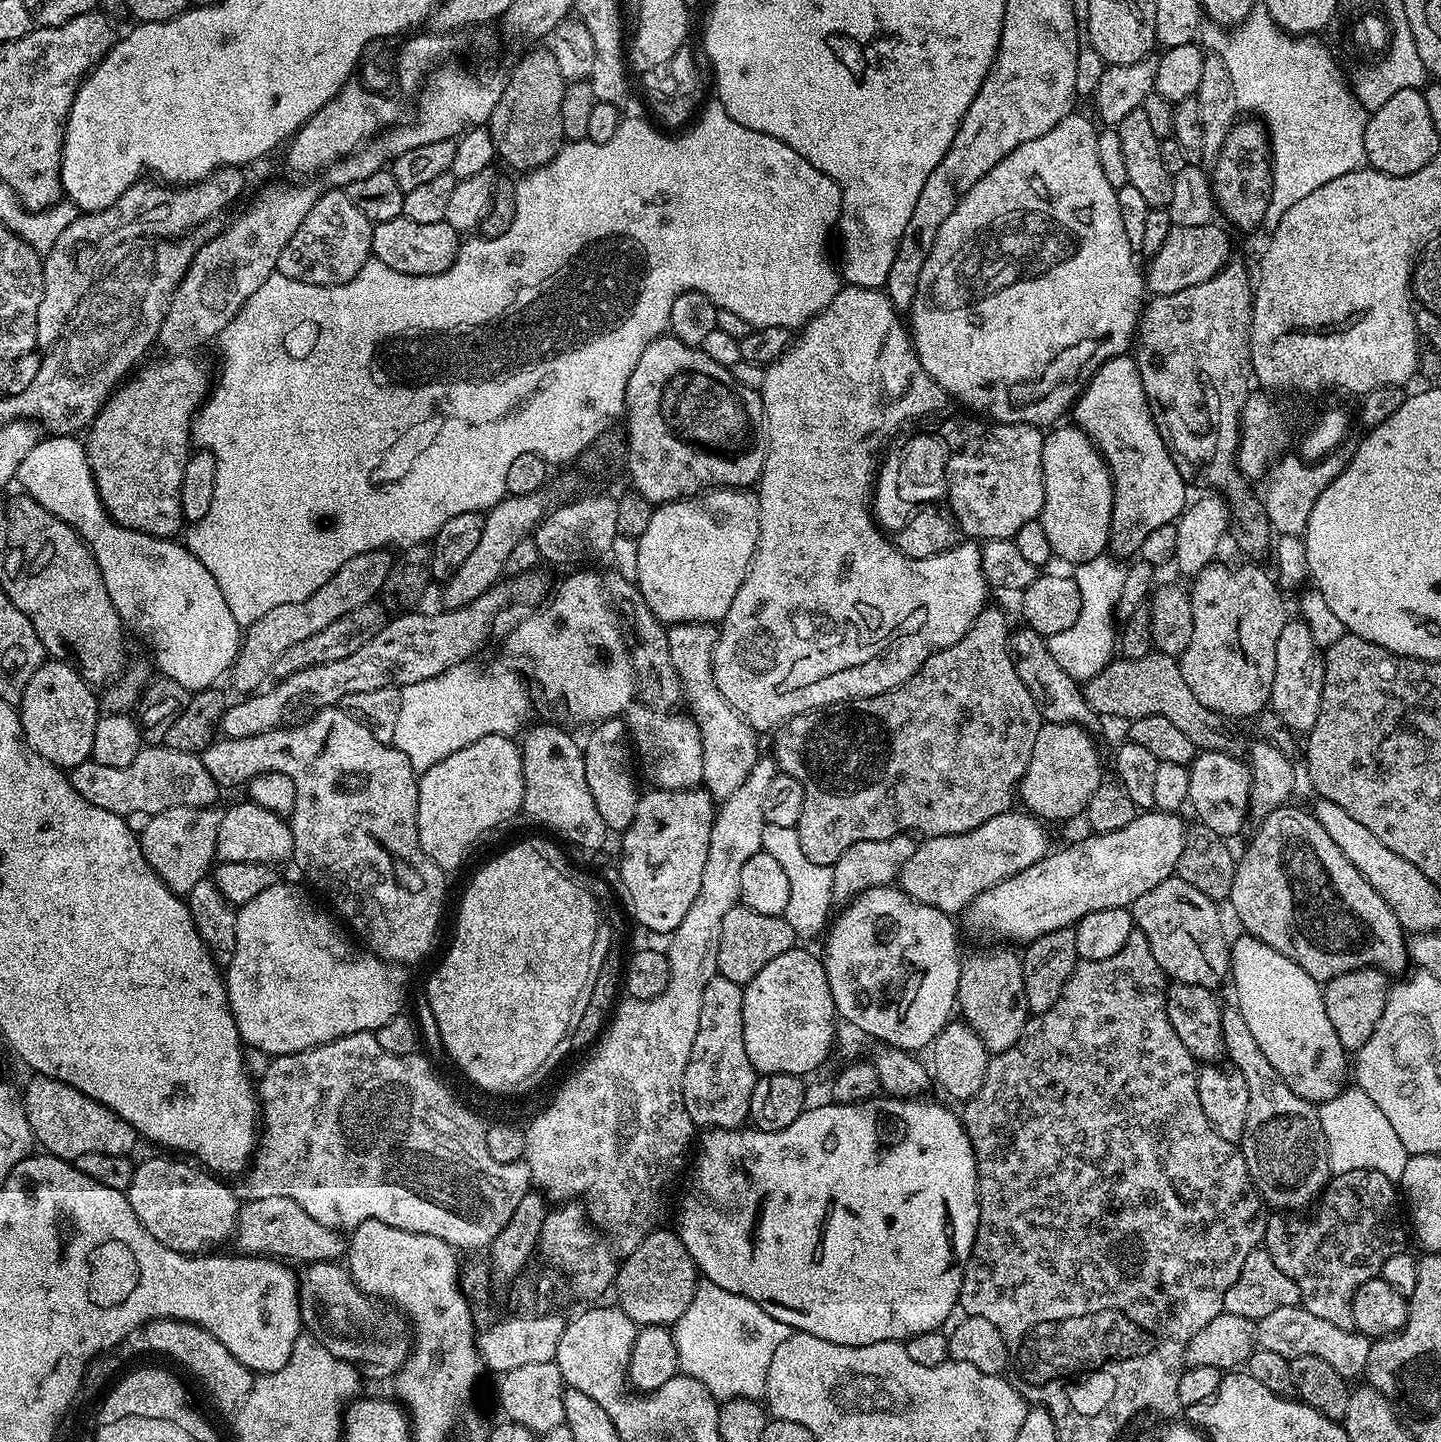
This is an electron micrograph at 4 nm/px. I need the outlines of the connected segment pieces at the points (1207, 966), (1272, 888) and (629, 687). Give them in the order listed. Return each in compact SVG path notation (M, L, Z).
M1173 874L1169 880L1158 882L1154 890L1146 890L1142 898L1138 898L1130 909L1132 923L1150 942L1150 950L1154 954L1154 962L1164 971L1169 981L1178 984L1206 986L1216 990L1223 980L1230 976L1230 940L1224 937L1224 924L1220 921L1217 901L1206 898L1202 890L1194 890L1190 882Z
M1292 807L1274 810L1266 819L1259 821L1257 828L1260 829L1253 834L1248 849L1239 853L1230 905L1244 927L1241 929L1247 935L1266 942L1266 946L1278 954L1286 954L1286 958L1302 966L1302 970L1317 982L1333 980L1338 974L1346 974L1355 968L1375 966L1385 974L1393 974L1409 967L1406 933L1394 910L1390 910L1382 894L1362 878L1350 858L1334 846L1334 838L1326 834L1315 815Z
M572 570L568 577L561 582L560 585L555 585L554 591L549 595L547 601L535 610L529 611L524 614L524 617L516 624L516 629L509 634L504 640L504 648L513 656L514 659L520 660L520 664L524 667L523 675L527 677L529 681L533 680L534 683L540 687L540 696L548 704L561 704L574 719L580 724L588 724L587 726L595 725L601 720L610 720L619 717L621 714L627 713L628 709L633 707L634 700L632 700L632 691L638 687L637 681L634 679L632 668L632 654L629 645L624 645L624 640L620 637L620 628L616 625L618 620L617 613L614 611L612 604L609 603L607 593L604 592L604 584L599 575L592 572L574 572L578 570Z

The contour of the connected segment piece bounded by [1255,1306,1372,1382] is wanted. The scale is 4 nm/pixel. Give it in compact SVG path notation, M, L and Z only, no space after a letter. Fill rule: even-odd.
M1302 1306L1274 1310L1274 1314L1266 1314L1266 1318L1255 1321L1255 1325L1256 1343L1259 1347L1274 1350L1274 1354L1282 1354L1289 1358L1301 1356L1302 1354L1310 1354L1314 1358L1323 1358L1324 1361L1330 1362L1330 1366L1334 1366L1334 1370L1338 1370L1338 1374L1342 1374L1344 1380L1349 1382L1355 1381L1355 1376L1358 1376L1358 1378L1364 1376L1366 1358L1370 1358L1372 1340L1367 1336L1363 1336L1361 1332L1334 1326L1334 1322L1326 1322L1326 1318L1318 1318L1316 1315L1310 1314Z

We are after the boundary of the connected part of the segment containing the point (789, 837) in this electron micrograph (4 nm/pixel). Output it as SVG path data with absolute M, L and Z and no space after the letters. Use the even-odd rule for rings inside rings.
M765 824L760 846L763 852L772 855L781 864L782 871L786 873L786 879L790 881L790 902L786 902L783 915L784 920L790 922L790 930L794 930L794 934L801 941L814 939L820 931L821 935L830 918L828 911L834 907L832 899L834 874L831 867L818 862L810 862L810 858L802 854L802 842L798 842L796 829L790 826Z

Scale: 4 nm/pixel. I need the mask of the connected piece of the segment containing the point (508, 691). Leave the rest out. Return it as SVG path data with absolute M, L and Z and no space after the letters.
M465 662L434 678L426 678L426 682L414 682L409 688L400 689L398 727L394 729L392 744L410 758L410 766L417 774L430 770L430 766L442 762L454 750L470 746L478 738L511 737L516 734L512 732L519 730L528 712L525 681L500 668L475 668L474 665Z

